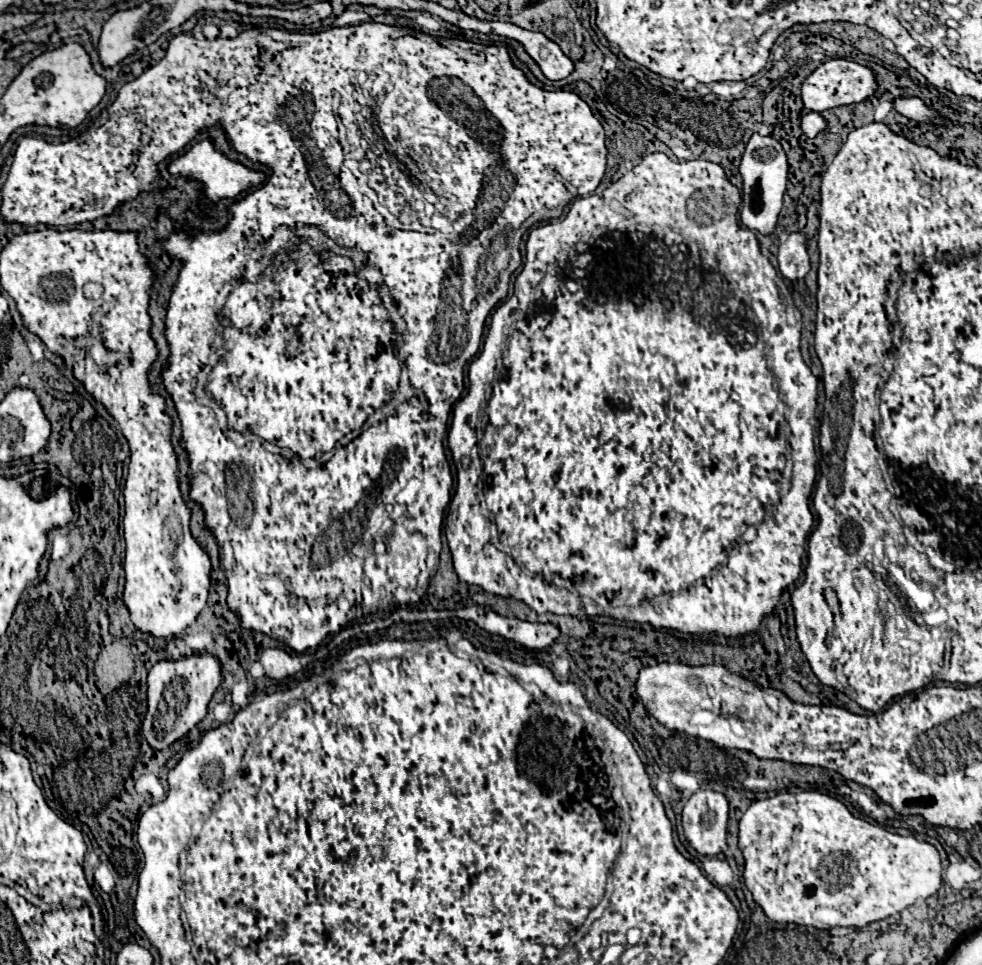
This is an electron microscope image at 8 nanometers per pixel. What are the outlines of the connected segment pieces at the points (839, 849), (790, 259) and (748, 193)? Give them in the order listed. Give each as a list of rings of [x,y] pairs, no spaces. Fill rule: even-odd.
[[[816,789],[798,790],[797,792],[783,791],[776,794],[776,796],[772,796],[772,798],[752,802],[752,806],[742,814],[742,818],[738,822],[738,828],[740,828],[738,830],[738,848],[742,850],[742,856],[744,856],[744,884],[750,890],[754,902],[764,910],[764,914],[772,922],[780,922],[780,924],[792,922],[792,924],[800,924],[800,926],[814,926],[814,928],[820,928],[820,930],[830,930],[830,928],[838,928],[838,926],[862,928],[870,922],[884,920],[892,914],[902,912],[904,908],[914,904],[918,898],[928,898],[928,896],[936,894],[940,884],[942,884],[940,856],[938,856],[938,852],[932,844],[920,842],[914,836],[900,836],[900,834],[888,832],[886,828],[882,828],[878,824],[870,824],[866,820],[854,818],[842,802],[838,802],[836,798],[830,798],[830,796],[826,796],[826,794],[820,793]]]
[[[800,232],[788,234],[780,240],[780,252],[778,252],[778,266],[784,278],[788,280],[800,280],[810,270],[810,260],[806,252],[806,240]]]
[[[754,134],[746,144],[742,162],[740,162],[740,176],[742,176],[742,206],[740,206],[740,224],[748,230],[756,230],[762,236],[770,236],[776,230],[778,214],[782,210],[782,196],[786,192],[788,180],[788,158],[782,146],[772,136]]]

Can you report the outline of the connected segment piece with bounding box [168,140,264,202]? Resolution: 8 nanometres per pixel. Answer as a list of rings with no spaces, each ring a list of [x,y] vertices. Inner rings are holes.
[[[204,140],[196,146],[192,146],[192,150],[188,150],[184,156],[180,156],[176,162],[170,164],[170,174],[174,176],[190,176],[190,178],[199,180],[204,186],[204,192],[206,192],[206,198],[210,202],[214,200],[220,200],[220,198],[234,198],[238,194],[242,194],[244,190],[252,188],[252,186],[258,186],[264,182],[264,174],[262,172],[256,172],[256,170],[250,170],[246,168],[244,164],[240,162],[234,162],[234,160],[228,160],[224,154],[220,154],[210,140]]]

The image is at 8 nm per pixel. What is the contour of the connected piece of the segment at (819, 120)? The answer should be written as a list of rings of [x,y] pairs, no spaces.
[[[806,114],[800,120],[800,128],[809,139],[813,139],[816,134],[820,134],[826,128],[826,120],[820,114]]]

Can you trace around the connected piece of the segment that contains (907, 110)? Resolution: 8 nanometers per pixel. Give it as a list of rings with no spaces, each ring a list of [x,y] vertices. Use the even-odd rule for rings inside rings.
[[[898,98],[898,100],[894,100],[894,108],[900,114],[904,114],[906,118],[912,118],[912,120],[918,120],[918,122],[946,124],[942,118],[934,116],[934,112],[930,108],[926,108],[920,98]]]

